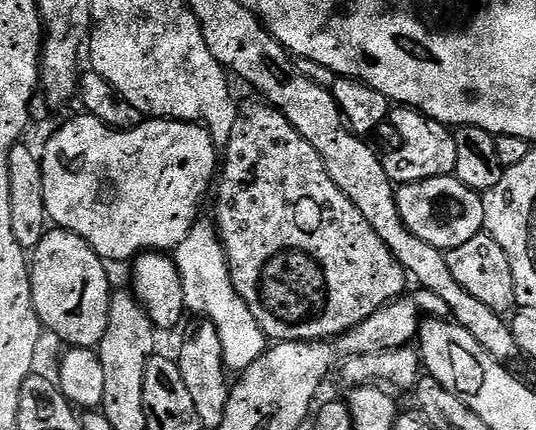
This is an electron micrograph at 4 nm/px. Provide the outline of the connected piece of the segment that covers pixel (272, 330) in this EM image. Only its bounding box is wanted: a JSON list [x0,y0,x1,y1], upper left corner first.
[214,101,406,343]

